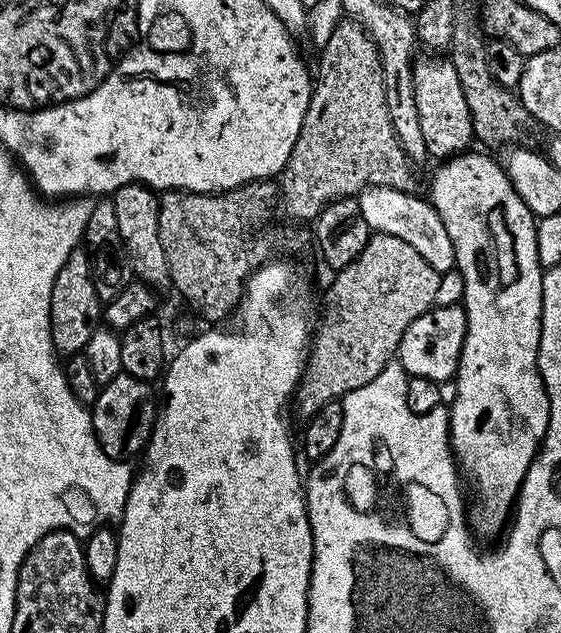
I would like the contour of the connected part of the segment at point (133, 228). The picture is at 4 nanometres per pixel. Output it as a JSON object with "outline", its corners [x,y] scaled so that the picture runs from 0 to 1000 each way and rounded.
{"outline":[[[239,288],[212,294],[198,305],[198,314],[205,325],[205,351],[212,351],[212,376],[219,382],[219,395],[230,411],[232,431],[269,455],[299,457],[303,447],[298,401],[291,401],[291,381],[283,376],[287,318],[282,305],[258,291]]]}

